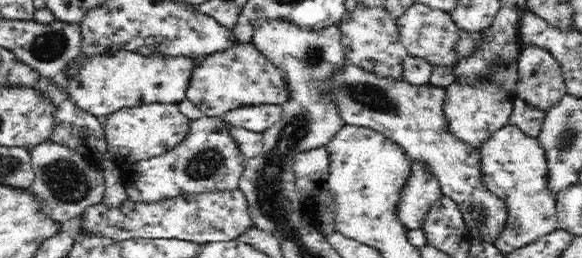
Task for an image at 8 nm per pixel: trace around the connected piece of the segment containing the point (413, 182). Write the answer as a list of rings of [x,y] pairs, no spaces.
[[[411,160],[410,175],[395,203],[397,221],[406,229],[420,228],[433,199],[442,193],[439,182],[424,162]]]

